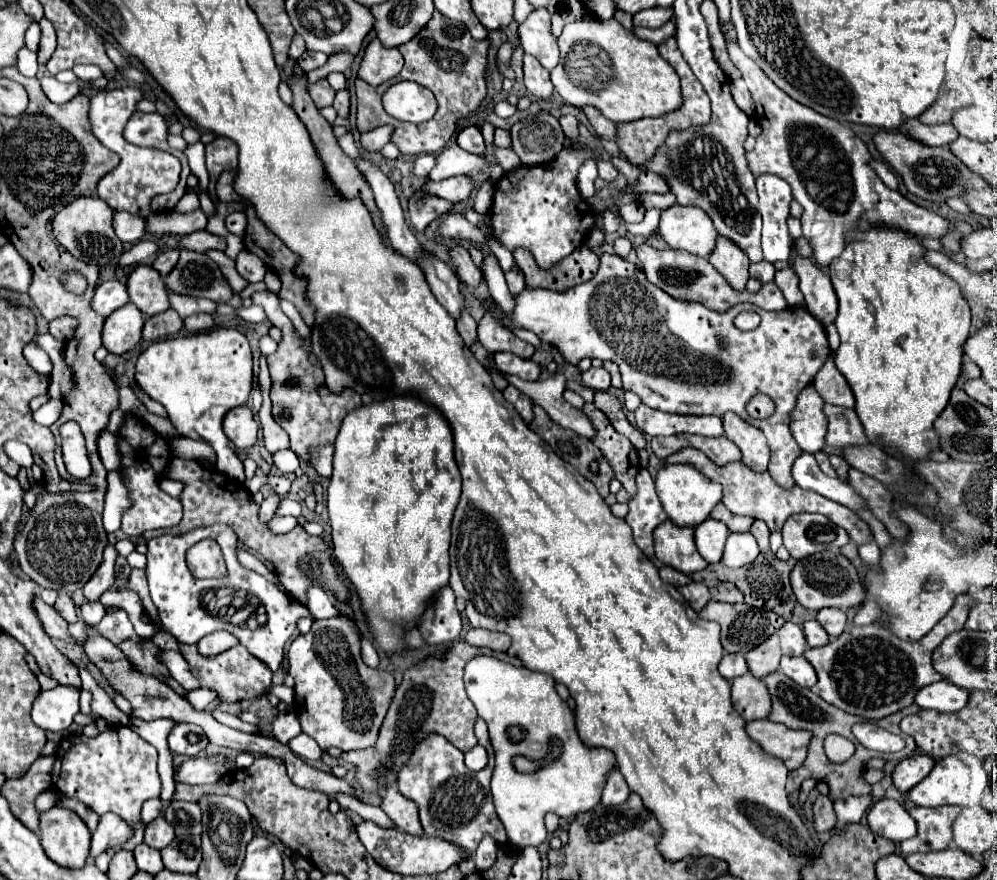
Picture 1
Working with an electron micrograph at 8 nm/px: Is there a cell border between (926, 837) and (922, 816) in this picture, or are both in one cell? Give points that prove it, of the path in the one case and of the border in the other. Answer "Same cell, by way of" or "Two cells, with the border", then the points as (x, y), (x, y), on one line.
Same cell, by way of (922, 828)

